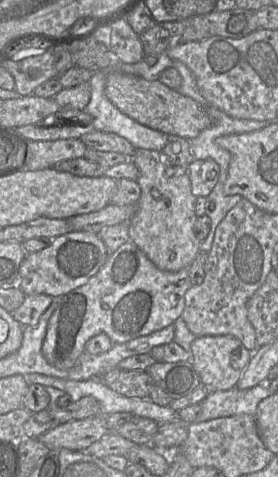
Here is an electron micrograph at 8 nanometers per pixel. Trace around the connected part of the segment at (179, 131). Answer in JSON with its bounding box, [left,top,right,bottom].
[105,71,212,139]

